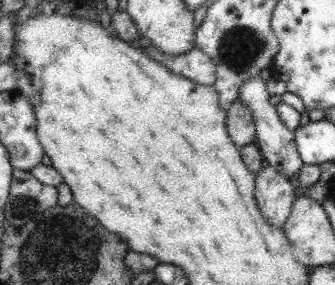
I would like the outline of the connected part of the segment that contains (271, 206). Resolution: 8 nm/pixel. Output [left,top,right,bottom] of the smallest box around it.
[254,164,295,228]

